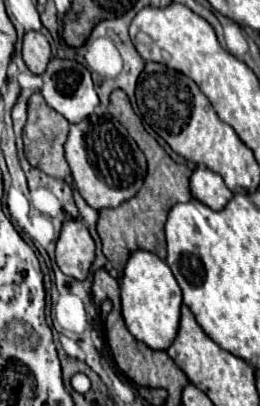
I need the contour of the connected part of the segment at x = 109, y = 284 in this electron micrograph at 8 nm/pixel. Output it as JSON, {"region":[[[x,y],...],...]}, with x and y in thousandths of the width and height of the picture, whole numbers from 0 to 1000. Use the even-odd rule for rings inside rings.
{"region":[[[381,663],[365,672],[358,717],[396,717],[427,741],[450,741],[458,736],[458,697],[404,663]]]}

